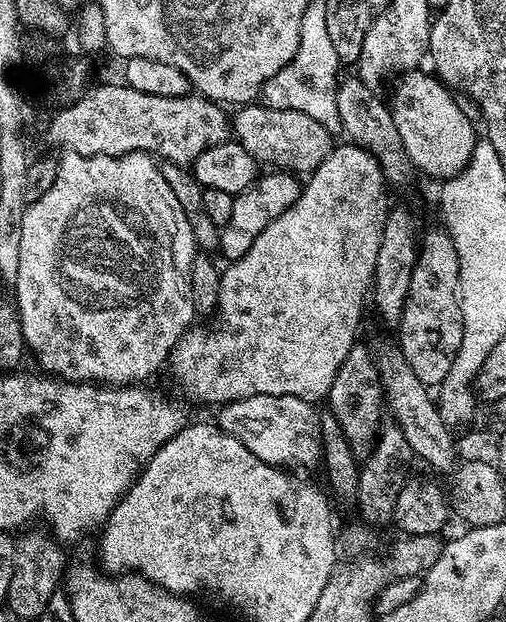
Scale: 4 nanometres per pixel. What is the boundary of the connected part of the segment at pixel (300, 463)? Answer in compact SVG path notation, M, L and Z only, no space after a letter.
M255 395L238 401L227 401L216 410L215 424L227 435L239 439L251 455L263 463L286 471L318 468L321 465L321 431L323 422L310 402L295 395Z

